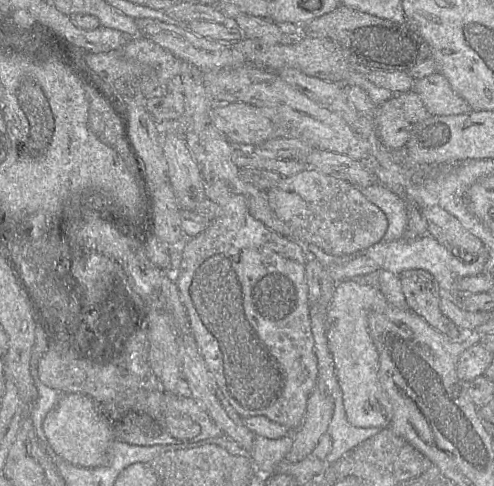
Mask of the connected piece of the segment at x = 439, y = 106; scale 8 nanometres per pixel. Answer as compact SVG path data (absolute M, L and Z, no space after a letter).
M440 73L416 80L413 86L431 116L465 114L472 111L469 104L452 89Z

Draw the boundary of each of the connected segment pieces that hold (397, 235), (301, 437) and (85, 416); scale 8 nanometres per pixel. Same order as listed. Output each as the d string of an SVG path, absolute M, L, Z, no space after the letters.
M375 183L362 189L363 195L380 208L388 220L388 229L383 241L388 243L404 238L407 230L407 202L384 185Z
M316 385L308 398L303 421L293 432L293 443L285 456L287 462L300 462L312 453L321 436L327 432L333 410L332 398Z
M63 393L42 423L44 434L59 457L84 468L109 465L109 447L114 440L112 425L98 403L82 393Z

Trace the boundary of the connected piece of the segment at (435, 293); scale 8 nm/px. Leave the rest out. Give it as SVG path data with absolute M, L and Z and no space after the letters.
M412 269L403 271L398 277L411 311L450 339L461 339L462 330L444 316L440 310L439 305L443 292L429 272Z

